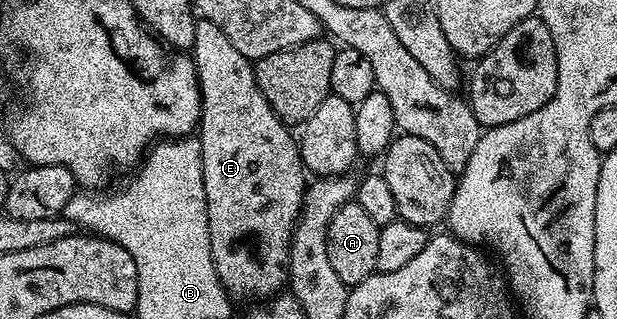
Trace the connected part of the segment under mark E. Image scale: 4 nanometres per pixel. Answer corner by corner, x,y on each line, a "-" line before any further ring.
198,18
195,25
195,41
191,48
191,58
197,70
197,84
201,90
199,138
201,140
201,164
203,165
203,189
207,205
207,221
211,233
211,257
215,261
215,273
234,300
264,301
278,294
287,283
289,242
293,236
297,219
301,216
301,202
307,186
307,172
301,160
301,148
295,135
289,132
292,130
278,117
275,109
271,109
271,105
267,105
267,97
263,97
263,93
255,81
254,64
247,57
243,57
243,53
239,53
239,49
235,49
235,45
231,45
231,41
227,41
227,37
223,37
223,29
219,29
219,25

